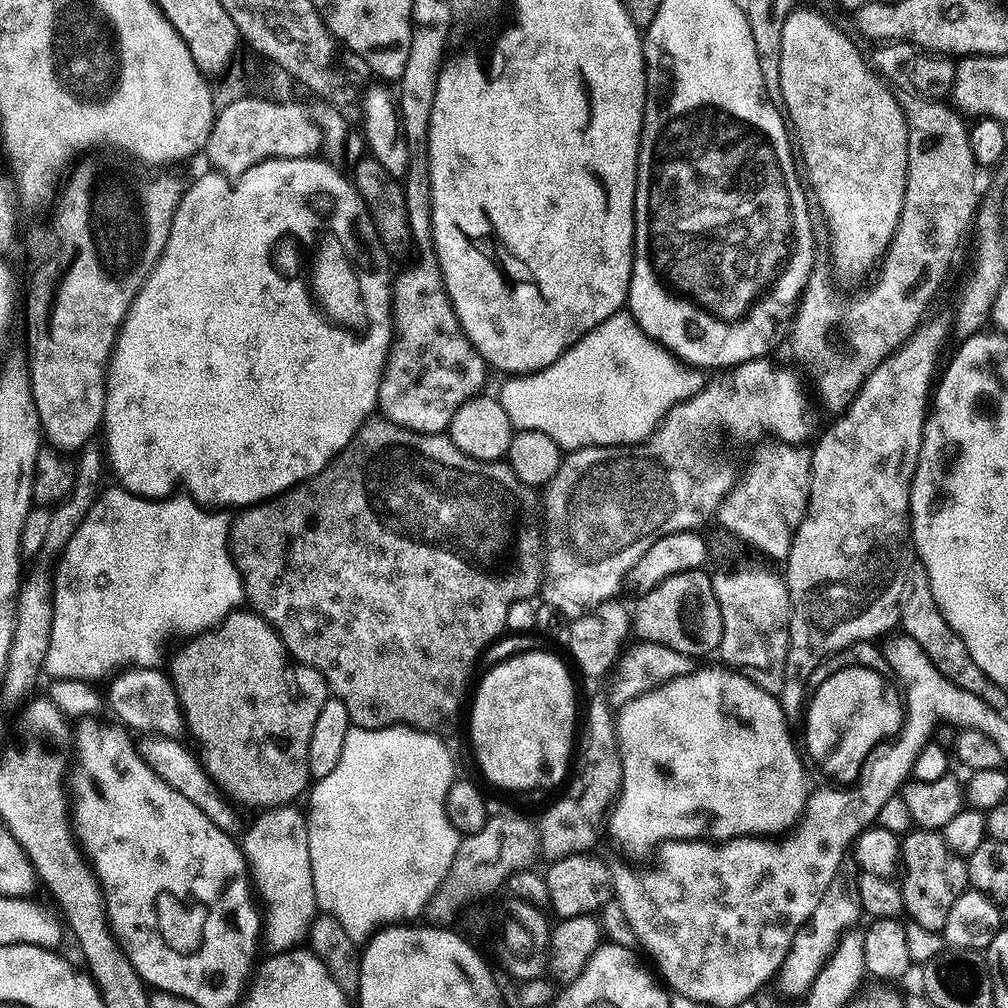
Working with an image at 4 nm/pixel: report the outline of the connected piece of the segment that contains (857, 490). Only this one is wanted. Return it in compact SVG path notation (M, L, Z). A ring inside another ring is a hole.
M938 325L917 328L905 344L868 375L852 403L833 419L836 421L821 434L816 448L811 449L808 509L794 534L786 561L788 569L782 572L790 594L790 622L786 678L778 699L789 725L799 725L806 715L810 699L808 679L819 663L854 643L875 641L876 636L891 633L900 623L900 602L908 573L914 568L910 519L912 479L920 461L924 422L930 411L930 393L938 372L936 359L943 344L944 332Z

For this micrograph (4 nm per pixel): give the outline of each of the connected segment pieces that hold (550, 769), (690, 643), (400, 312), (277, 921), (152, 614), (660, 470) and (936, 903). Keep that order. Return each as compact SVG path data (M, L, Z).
M524 652L521 654L521 656L512 656L509 658L509 660L504 660L501 662L501 664L494 665L493 668L490 669L489 672L481 678L480 685L478 685L477 688L475 685L474 696L476 692L476 701L474 701L472 704L472 748L474 751L476 751L476 760L478 763L480 763L480 768L482 771L484 771L484 776L486 779L489 780L490 783L497 784L497 786L500 788L509 788L509 790L512 792L528 792L531 790L531 788L552 788L555 786L555 784L562 783L561 785L563 785L565 783L564 775L567 774L568 768L570 772L570 761L573 759L574 756L574 748L572 752L572 739L574 739L575 736L577 739L578 736L578 720L576 724L576 688L574 685L572 685L571 674L568 673L569 665L567 663L565 664L566 665L564 665L563 662L560 661L559 658L556 657L555 654L552 652Z
M695 568L666 578L654 590L635 601L636 612L631 613L630 628L646 644L670 646L678 654L693 658L708 656L719 649L722 642L722 610L718 610L718 598L714 598L712 576Z
M420 260L393 279L392 330L392 345L388 347L388 361L384 363L378 390L378 408L383 419L393 420L398 426L409 428L412 432L447 433L448 423L454 418L458 406L483 389L480 387L484 384L486 365L458 322L452 301L444 290L444 277L440 275L439 264L427 264Z
M291 804L269 808L259 816L242 839L242 851L264 911L264 946L275 954L291 951L309 937L319 908L310 867L307 815Z
M113 486L99 493L96 503L89 510L88 516L82 522L75 535L72 536L68 547L62 554L64 562L64 585L59 585L54 596L55 610L52 619L52 638L50 650L45 664L47 675L56 680L104 680L131 668L155 668L163 665L164 647L168 640L175 636L193 638L227 619L232 612L237 611L245 603L244 582L240 571L236 569L236 561L228 547L228 530L230 516L224 510L209 510L201 506L187 494L173 494L162 500L149 500L147 496L136 496L125 488Z
M761 358L736 364L732 368L721 371L716 381L701 388L698 394L694 394L690 399L682 404L675 404L665 416L664 421L656 427L655 432L644 441L643 444L622 444L613 446L611 444L598 444L595 448L578 448L569 451L561 459L558 466L558 474L550 478L550 482L543 489L544 492L544 516L548 519L548 536L546 532L546 567L542 577L542 600L556 608L564 618L575 618L583 616L585 612L592 611L599 604L605 604L607 600L613 599L617 595L619 588L623 589L626 584L626 577L629 570L662 538L665 534L675 532L690 532L703 529L703 524L708 519L715 517L720 511L720 503L724 501L724 495L736 484L738 479L738 467L732 461L732 452L740 448L740 444L747 442L751 436L756 435L760 430L774 432L779 441L785 443L804 442L808 436L808 400L804 397L804 392L800 389L800 380L788 368L779 368L776 364L771 364L771 359Z
M913 829L901 841L901 863L906 870L901 881L904 911L907 917L926 930L941 933L956 898L968 888L967 863L946 846L943 835L933 829Z

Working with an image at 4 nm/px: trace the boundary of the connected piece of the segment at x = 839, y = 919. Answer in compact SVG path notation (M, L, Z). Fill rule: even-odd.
M838 878L822 894L822 902L814 906L814 914L808 919L805 927L794 938L786 958L782 962L778 973L780 980L780 992L784 996L803 997L808 987L818 978L823 970L828 957L840 942L845 932L857 927L856 919L861 919L860 901L856 899L856 893L851 883L843 884L843 879Z

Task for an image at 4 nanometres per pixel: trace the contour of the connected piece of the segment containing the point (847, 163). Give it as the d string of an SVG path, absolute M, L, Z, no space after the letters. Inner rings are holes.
M798 6L792 13L786 18L786 22L782 26L782 54L780 55L780 82L778 85L778 91L780 91L780 96L784 99L784 104L782 103L783 111L786 113L787 123L790 125L791 131L794 133L795 139L798 141L798 156L802 161L803 171L806 173L806 180L812 183L812 192L811 195L814 197L816 195L816 200L820 203L820 208L824 211L824 220L828 223L828 236L832 239L832 260L830 259L830 264L833 269L836 268L840 272L868 272L877 267L881 263L882 257L885 252L888 251L888 243L892 241L892 236L896 232L896 227L900 221L900 211L902 210L902 202L904 201L904 191L906 190L906 182L908 181L908 123L904 117L904 110L900 107L900 101L898 99L897 93L893 91L891 87L873 69L870 67L869 61L866 59L865 53L864 56L860 53L860 48L835 24L832 20L827 20L820 12L811 12L810 9L804 8L804 6Z

